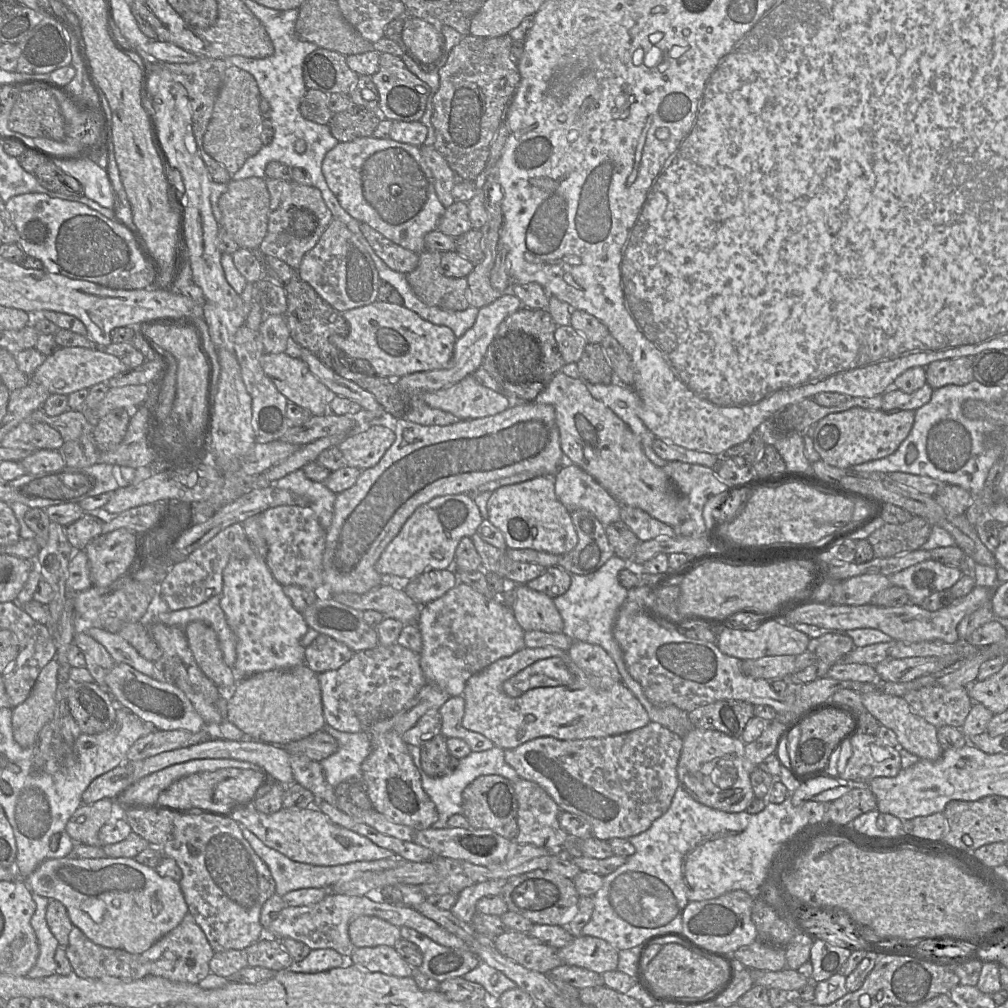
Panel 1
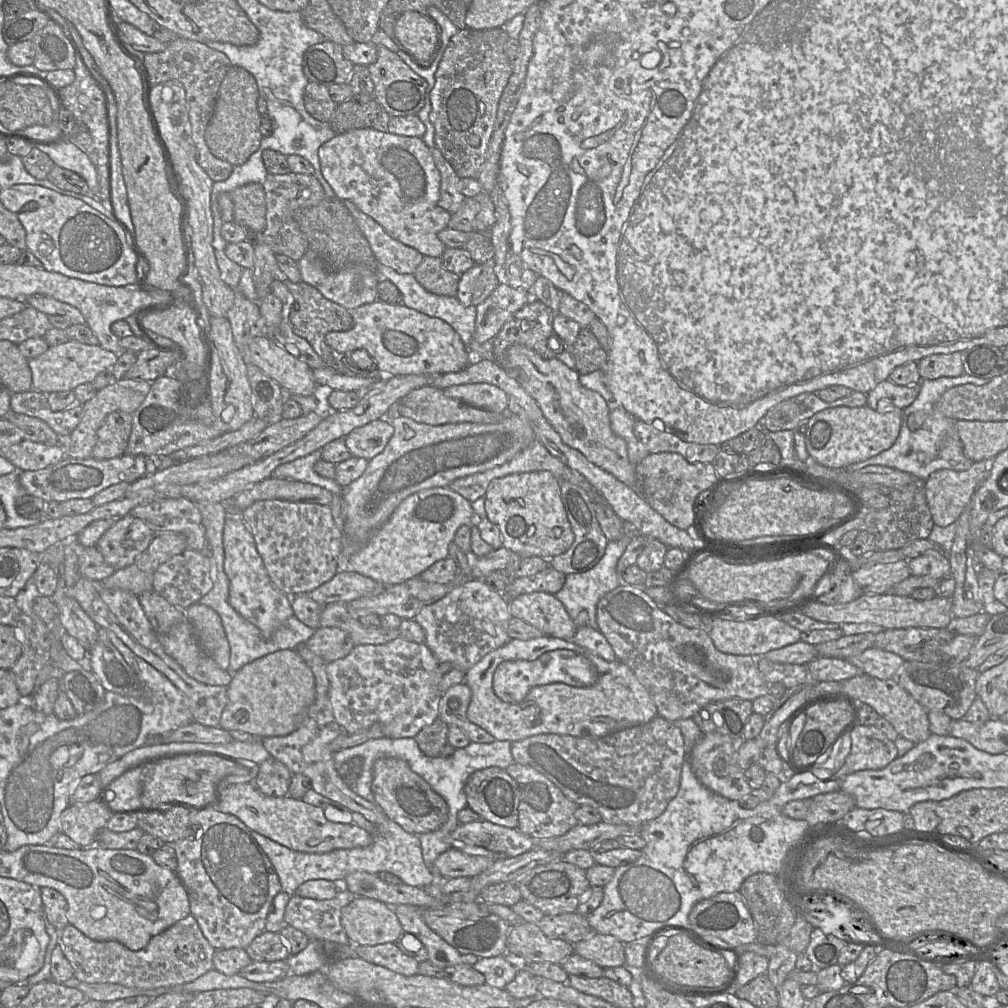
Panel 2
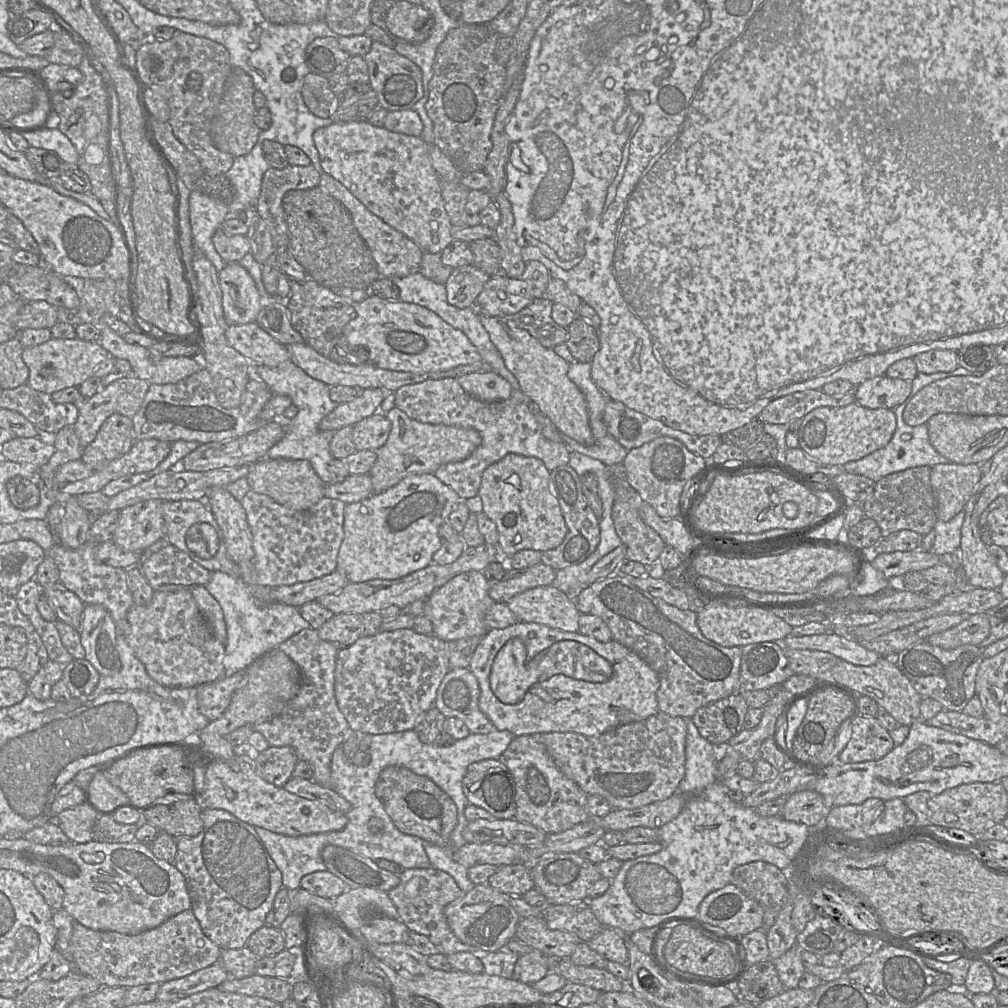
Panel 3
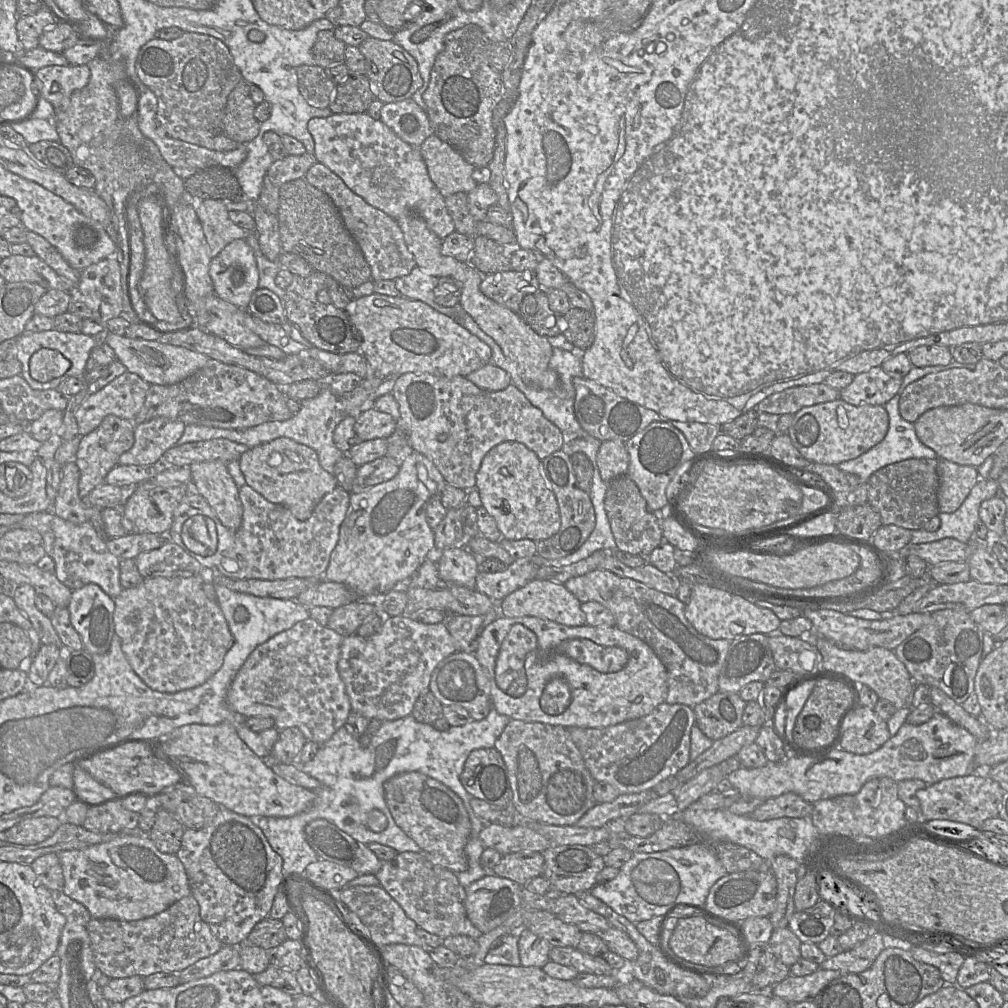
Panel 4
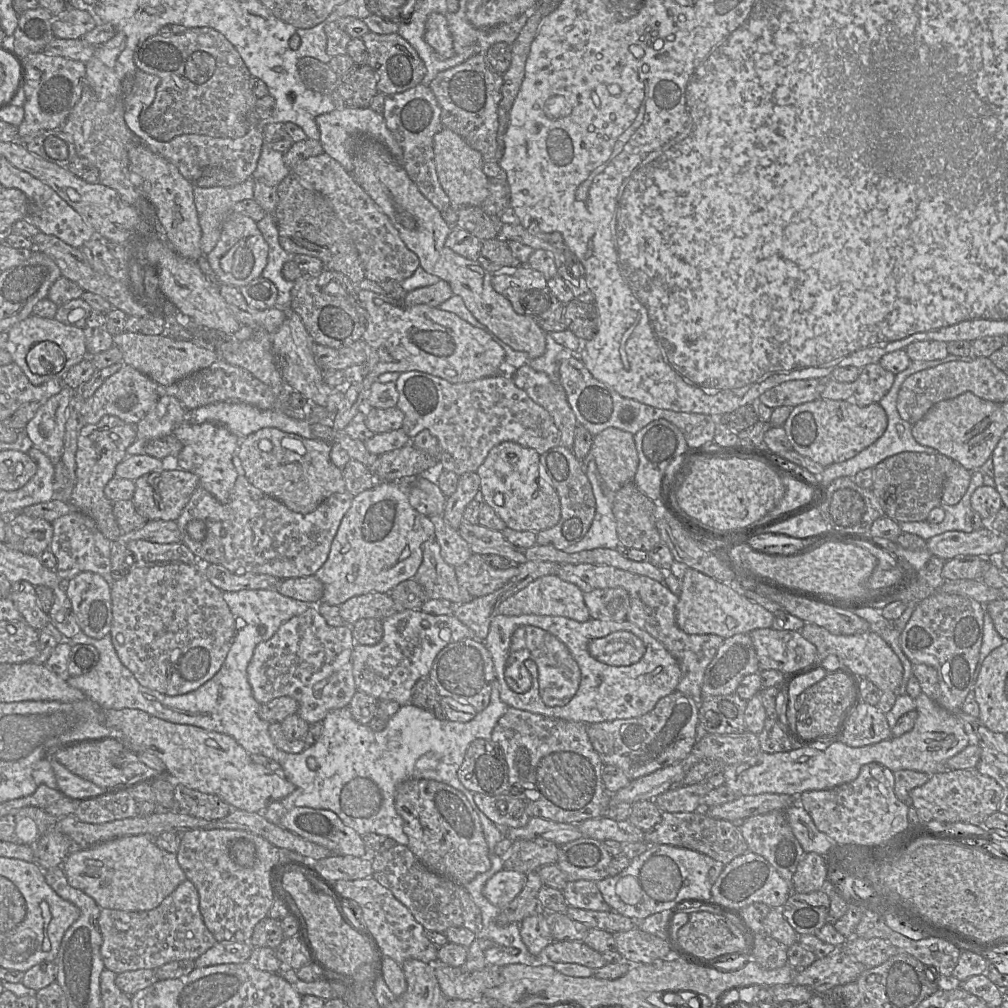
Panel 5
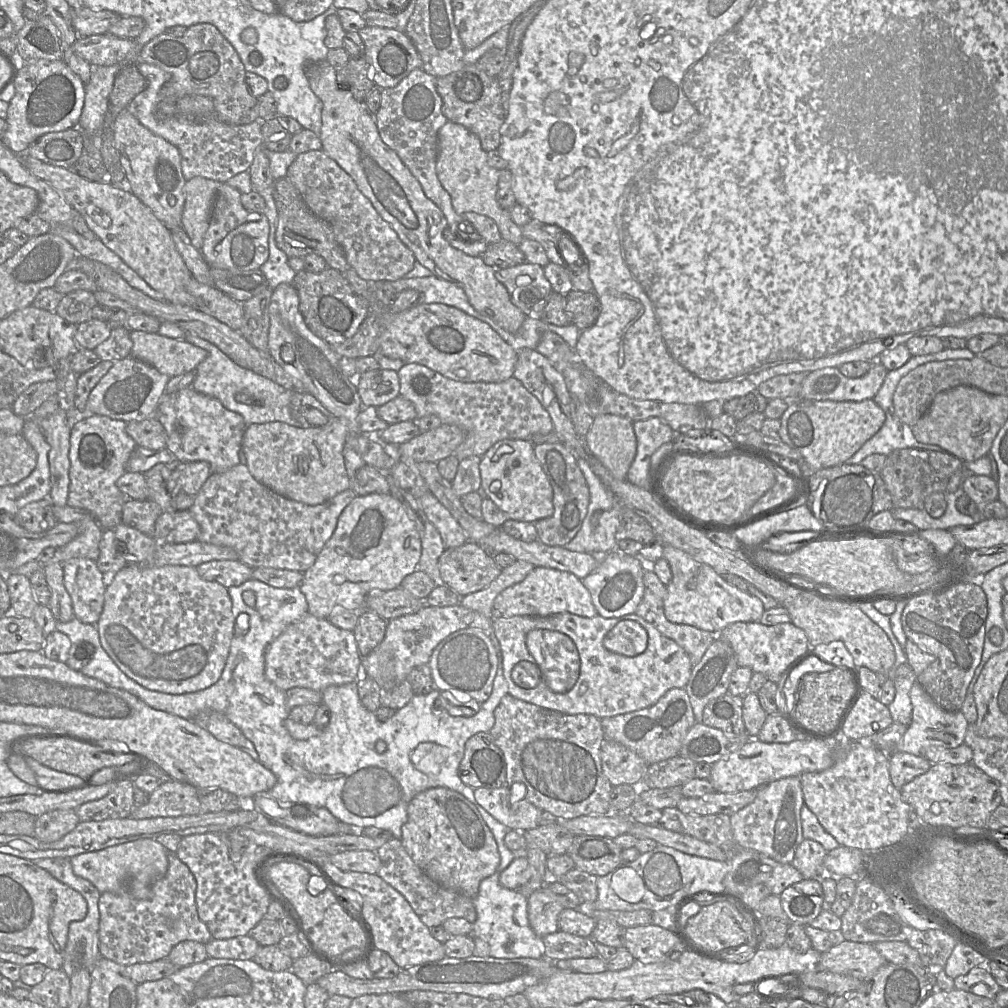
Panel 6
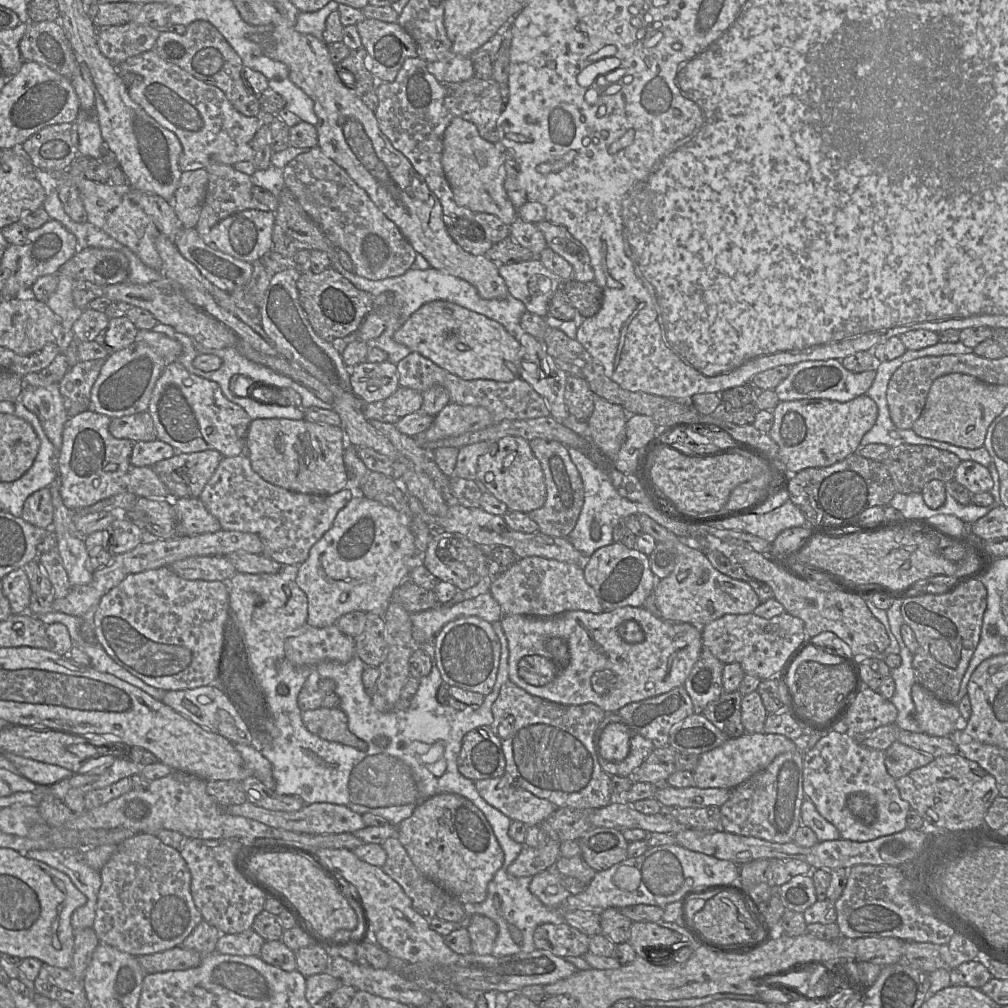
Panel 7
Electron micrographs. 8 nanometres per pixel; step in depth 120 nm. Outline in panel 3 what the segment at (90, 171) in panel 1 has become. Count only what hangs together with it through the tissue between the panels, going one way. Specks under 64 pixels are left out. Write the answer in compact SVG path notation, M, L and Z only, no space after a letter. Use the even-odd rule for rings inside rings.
M43 127L34 132L21 133L21 135L31 147L52 150L70 165L76 165L78 162L79 154L76 148L58 128Z

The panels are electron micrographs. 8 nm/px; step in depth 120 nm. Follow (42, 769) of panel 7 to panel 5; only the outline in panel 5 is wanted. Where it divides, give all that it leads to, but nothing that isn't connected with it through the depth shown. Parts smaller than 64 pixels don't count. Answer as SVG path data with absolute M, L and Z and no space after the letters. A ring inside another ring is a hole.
M53 757L48 761L55 773L57 789L66 797L82 801L109 791L72 773Z

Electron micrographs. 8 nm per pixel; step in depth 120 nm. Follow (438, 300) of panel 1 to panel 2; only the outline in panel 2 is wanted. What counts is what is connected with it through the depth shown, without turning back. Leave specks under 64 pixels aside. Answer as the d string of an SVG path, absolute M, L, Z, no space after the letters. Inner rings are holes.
M424 256L413 274L428 292L440 296L456 297L460 275L446 270L441 257Z

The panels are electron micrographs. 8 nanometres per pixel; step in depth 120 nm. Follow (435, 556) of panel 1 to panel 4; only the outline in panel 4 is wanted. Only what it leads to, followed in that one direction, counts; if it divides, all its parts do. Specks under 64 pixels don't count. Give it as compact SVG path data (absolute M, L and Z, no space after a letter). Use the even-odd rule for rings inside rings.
M413 451L402 462L398 474L393 479L371 487L361 493L351 493L349 510L340 527L338 543L331 553L330 561L322 580L344 584L357 595L358 599L379 599L392 589L405 588L405 583L414 575L426 558L429 558L433 553L435 554L435 532L427 523L425 509L429 500L441 496L446 485L444 477L433 462L423 454Z

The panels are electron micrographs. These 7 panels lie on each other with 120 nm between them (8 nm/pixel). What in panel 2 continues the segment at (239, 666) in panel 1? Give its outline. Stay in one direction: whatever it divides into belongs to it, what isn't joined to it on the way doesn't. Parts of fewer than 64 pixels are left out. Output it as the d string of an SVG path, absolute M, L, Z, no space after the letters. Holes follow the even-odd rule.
M229 510L223 528L224 571L229 579L229 604L244 619L255 625L263 638L273 633L291 616L291 597L277 589L264 567L255 540L241 518L241 512Z

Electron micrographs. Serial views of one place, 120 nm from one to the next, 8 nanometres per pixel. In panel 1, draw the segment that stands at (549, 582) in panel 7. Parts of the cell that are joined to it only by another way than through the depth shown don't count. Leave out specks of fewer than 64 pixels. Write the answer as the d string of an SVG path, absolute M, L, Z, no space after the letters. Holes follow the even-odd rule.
M526 585L516 586L512 612L524 631L563 632L564 622L553 599Z

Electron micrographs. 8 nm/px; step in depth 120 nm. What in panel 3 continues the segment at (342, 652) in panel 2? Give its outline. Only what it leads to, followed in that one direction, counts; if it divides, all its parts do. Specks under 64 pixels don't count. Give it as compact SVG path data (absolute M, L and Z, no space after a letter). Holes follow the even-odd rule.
M336 614L326 621L317 632L322 640L334 643L339 648L348 647L363 636L363 615Z

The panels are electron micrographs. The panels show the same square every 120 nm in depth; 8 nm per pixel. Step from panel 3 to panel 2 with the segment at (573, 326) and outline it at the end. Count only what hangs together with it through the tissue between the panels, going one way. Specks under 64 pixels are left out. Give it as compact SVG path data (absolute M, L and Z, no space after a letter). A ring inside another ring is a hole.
M582 328L574 345L569 348L579 374L603 371L607 364L606 351L589 328Z

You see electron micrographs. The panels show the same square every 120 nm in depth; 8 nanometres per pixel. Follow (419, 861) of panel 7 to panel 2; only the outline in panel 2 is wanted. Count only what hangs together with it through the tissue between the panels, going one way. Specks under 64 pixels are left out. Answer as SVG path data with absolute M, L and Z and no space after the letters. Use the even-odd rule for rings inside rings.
M379 757L373 764L372 773L371 789L375 804L406 832L413 834L433 832L447 821L449 807L444 798L416 774L405 760L397 757Z

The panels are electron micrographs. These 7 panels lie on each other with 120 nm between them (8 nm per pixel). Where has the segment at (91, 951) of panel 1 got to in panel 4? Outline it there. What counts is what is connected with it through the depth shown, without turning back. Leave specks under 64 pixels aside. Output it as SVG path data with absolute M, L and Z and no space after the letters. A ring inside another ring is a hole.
M192 894L173 903L154 916L141 920L91 919L87 925L91 939L94 962L97 968L111 979L142 976L155 973L180 973L200 959L217 953L224 944L212 933L209 925L200 916L200 907Z

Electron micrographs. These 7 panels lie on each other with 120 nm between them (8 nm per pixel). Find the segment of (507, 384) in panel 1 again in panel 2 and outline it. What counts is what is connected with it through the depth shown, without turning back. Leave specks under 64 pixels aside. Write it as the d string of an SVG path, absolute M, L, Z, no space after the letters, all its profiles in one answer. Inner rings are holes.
M532 299L504 324L492 340L494 361L505 370L505 355L513 345L523 345L546 359L558 358L567 348L566 343L553 329L553 318L556 313L541 301Z

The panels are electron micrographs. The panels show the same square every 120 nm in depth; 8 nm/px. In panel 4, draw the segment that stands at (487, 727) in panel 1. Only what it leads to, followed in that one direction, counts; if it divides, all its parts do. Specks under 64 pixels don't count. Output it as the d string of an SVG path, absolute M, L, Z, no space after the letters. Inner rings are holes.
M499 616L483 631L475 656L490 681L491 705L510 719L565 728L604 728L650 714L665 702L668 675L653 649L618 627L569 627L533 616Z

